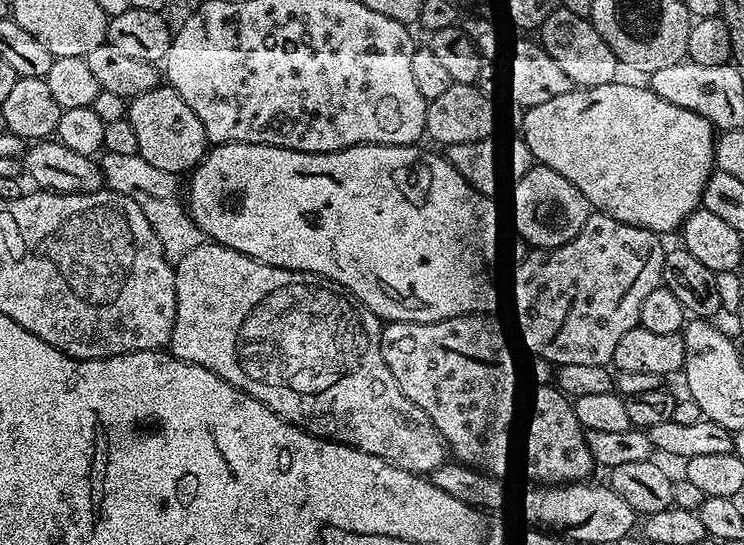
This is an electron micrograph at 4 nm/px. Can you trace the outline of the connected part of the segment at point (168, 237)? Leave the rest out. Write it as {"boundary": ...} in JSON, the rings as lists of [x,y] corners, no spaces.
{"boundary":[[[105,151],[99,157],[98,163],[100,173],[104,176],[104,184],[111,191],[138,202],[138,210],[146,214],[146,222],[150,222],[168,261],[180,260],[190,250],[194,250],[194,246],[205,243],[204,231],[192,221],[191,213],[182,199],[182,184],[176,181],[179,180],[177,173],[150,166],[150,162],[146,162],[146,158],[137,153],[114,154]]]}

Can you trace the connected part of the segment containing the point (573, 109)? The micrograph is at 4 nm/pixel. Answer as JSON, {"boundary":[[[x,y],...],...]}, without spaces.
{"boundary":[[[613,82],[606,85],[594,85],[592,87],[573,87],[571,92],[558,94],[558,98],[550,98],[550,102],[540,105],[540,132],[544,135],[543,147],[546,149],[546,156],[553,160],[555,171],[570,178],[580,189],[588,193],[589,197],[597,205],[604,207],[603,211],[617,220],[633,224],[639,228],[649,228],[651,232],[667,234],[681,227],[694,212],[701,207],[704,193],[708,187],[708,181],[714,172],[714,157],[716,155],[717,141],[712,138],[714,127],[711,121],[699,116],[694,110],[688,110],[682,106],[674,106],[674,102],[668,102],[658,93],[653,92],[651,87],[639,88],[636,84],[620,84]]]}

